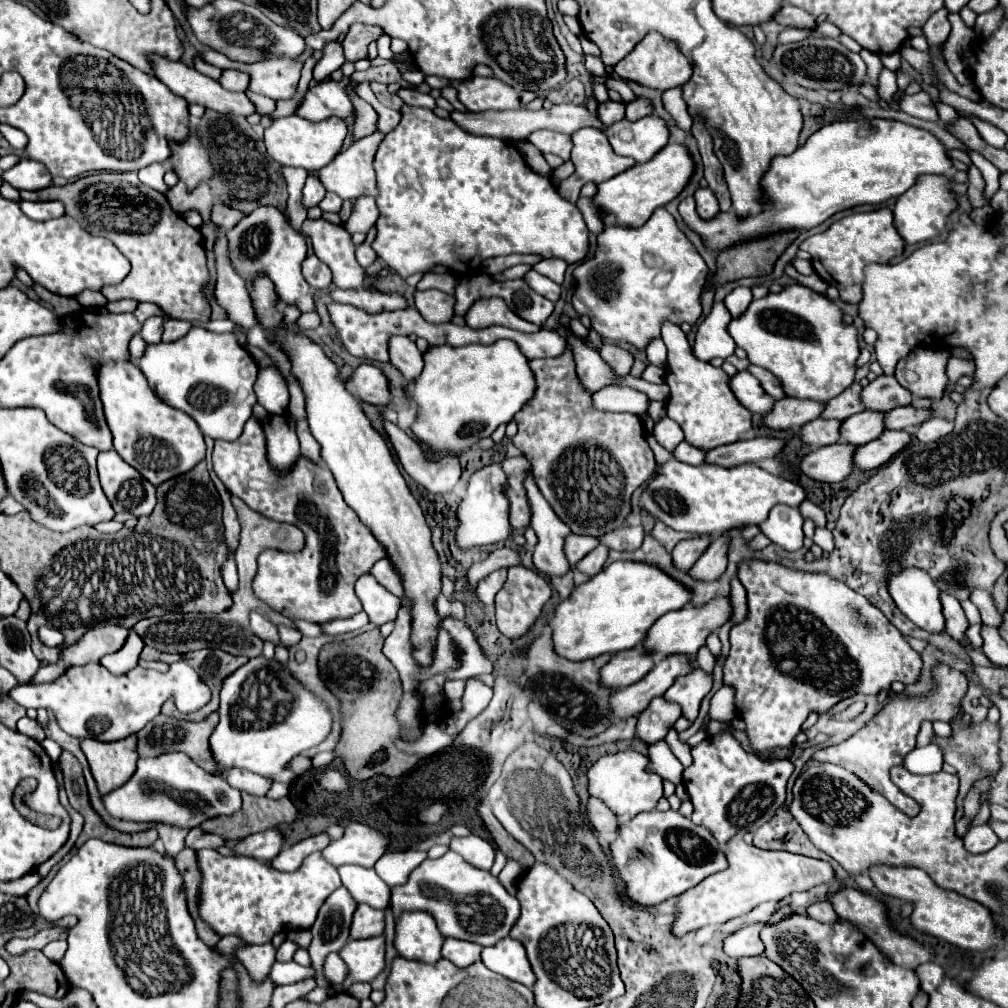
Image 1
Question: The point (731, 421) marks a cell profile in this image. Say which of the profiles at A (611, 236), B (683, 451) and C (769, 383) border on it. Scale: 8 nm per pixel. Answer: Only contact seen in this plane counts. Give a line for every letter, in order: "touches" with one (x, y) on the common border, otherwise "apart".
A: touches (664, 322)
B: touches (695, 446)
C: apart

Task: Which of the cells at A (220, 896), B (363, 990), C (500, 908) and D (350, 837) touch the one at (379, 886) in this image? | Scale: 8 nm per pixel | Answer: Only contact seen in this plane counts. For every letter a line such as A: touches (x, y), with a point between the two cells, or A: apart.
A: touches (339, 875)
B: apart
C: touches (390, 896)
D: touches (355, 864)

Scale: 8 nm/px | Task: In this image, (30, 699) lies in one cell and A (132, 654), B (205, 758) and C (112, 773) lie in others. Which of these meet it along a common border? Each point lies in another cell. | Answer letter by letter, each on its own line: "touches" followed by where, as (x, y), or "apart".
A: touches (114, 673)
B: touches (148, 723)
C: touches (108, 741)

